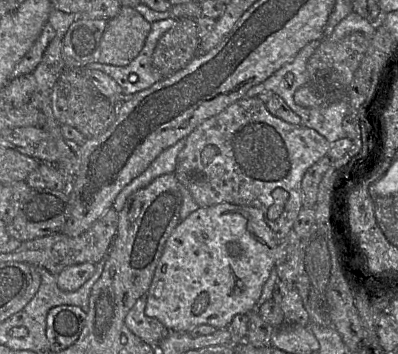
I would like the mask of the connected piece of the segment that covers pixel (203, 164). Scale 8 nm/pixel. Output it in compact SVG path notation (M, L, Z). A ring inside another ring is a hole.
M243 98L206 119L185 138L174 174L199 208L231 203L261 210L279 242L293 228L303 207L301 183L304 174L327 155L330 145L315 130L273 116L260 99ZM277 188L285 190L288 199L280 217L269 220L267 211L274 203L272 192Z

